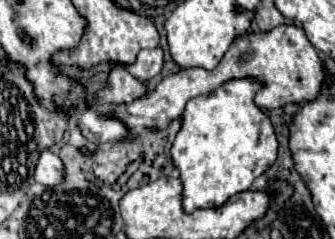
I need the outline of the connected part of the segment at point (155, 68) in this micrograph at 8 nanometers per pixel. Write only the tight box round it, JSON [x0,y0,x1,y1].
[125,48,163,82]

